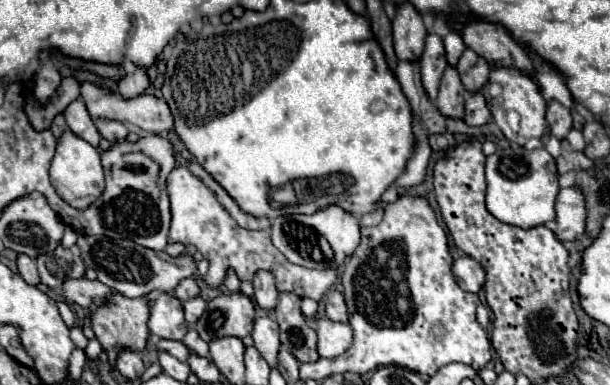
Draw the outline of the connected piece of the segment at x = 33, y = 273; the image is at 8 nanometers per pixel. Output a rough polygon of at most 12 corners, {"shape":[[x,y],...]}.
{"shape":[[20,254],[18,272],[30,284],[38,286],[36,262]]}

